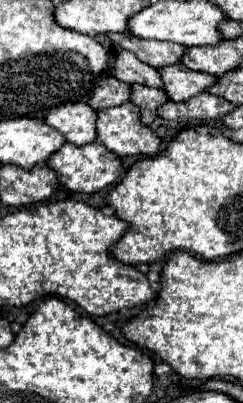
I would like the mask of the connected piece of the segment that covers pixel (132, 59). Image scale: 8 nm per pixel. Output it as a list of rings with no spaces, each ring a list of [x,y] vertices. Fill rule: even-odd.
[[[120,50],[118,56],[112,62],[112,68],[108,70],[116,80],[126,82],[126,84],[134,84],[140,82],[144,86],[150,88],[162,88],[162,80],[156,68],[144,64],[138,60],[136,54],[128,52],[128,50]]]

